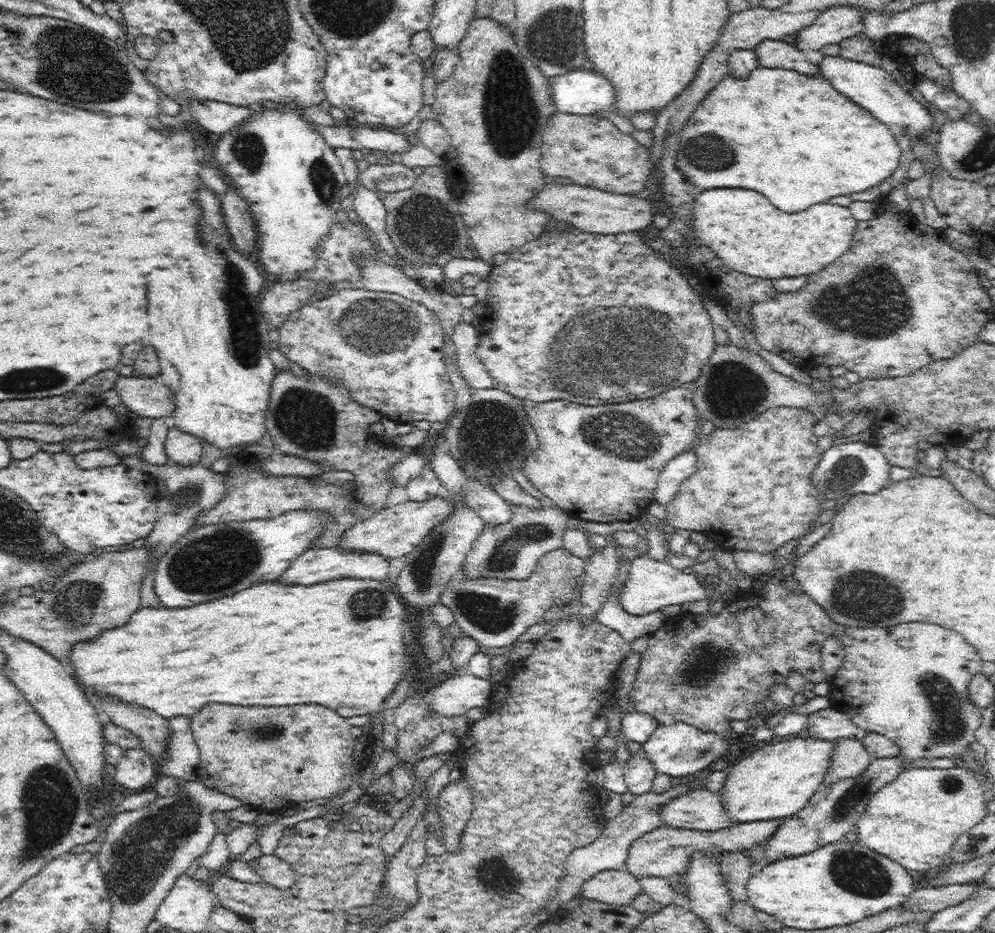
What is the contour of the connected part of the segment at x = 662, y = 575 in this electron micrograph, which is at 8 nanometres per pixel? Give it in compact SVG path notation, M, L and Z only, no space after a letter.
M638 556L632 560L629 566L629 575L621 586L619 593L615 592L619 603L626 613L644 616L669 604L684 604L706 598L705 594L710 591L710 586L698 582L696 574L686 574L670 565L668 559L657 559L656 557Z

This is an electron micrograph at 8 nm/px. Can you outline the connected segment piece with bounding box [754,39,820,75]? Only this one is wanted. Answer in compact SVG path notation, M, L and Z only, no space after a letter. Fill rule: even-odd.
M766 39L759 42L754 51L760 67L784 68L807 75L820 73L818 64L810 63L802 50L785 41Z

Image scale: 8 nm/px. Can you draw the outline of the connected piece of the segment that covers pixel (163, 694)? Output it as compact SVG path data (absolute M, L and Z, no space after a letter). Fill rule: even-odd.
M334 578L316 586L264 582L222 600L188 608L140 608L130 622L104 630L98 638L72 646L72 666L86 694L120 698L144 706L160 717L192 718L210 704L292 706L324 704L343 718L374 714L402 678L404 640L400 624L413 620L412 610L392 588L378 580Z

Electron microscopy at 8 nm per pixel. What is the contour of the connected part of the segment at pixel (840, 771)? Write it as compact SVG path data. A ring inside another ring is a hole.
M846 739L834 741L832 762L826 770L822 787L828 787L836 782L858 777L863 774L871 763L871 754L866 750L862 741Z

